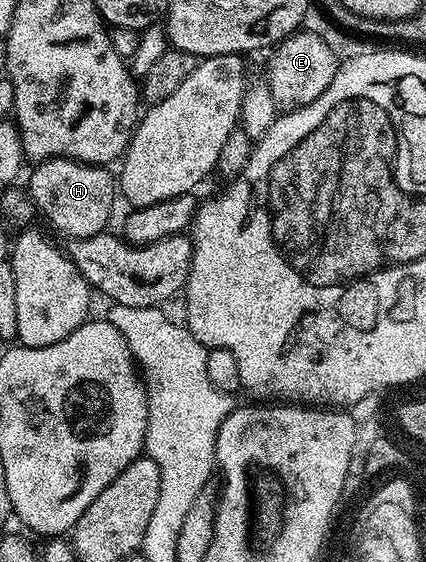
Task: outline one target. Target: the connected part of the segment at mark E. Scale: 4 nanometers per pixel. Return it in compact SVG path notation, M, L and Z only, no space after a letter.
M306 31L294 32L269 53L270 65L266 68L264 79L272 90L272 102L276 102L282 112L291 112L294 108L308 106L308 102L316 102L316 98L332 86L332 78L340 63L340 56L330 49L324 37Z

